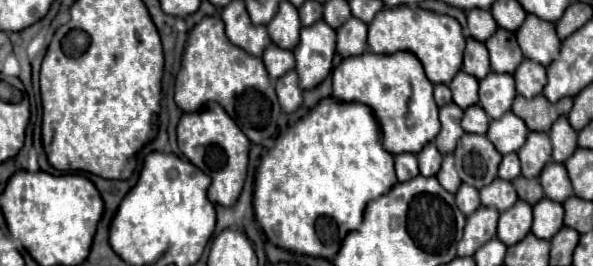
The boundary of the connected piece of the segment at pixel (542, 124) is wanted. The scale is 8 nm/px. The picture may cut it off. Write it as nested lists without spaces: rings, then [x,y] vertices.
[[[516,95],[512,105],[512,111],[520,115],[520,119],[524,119],[530,131],[548,131],[548,127],[556,121],[556,117],[568,115],[570,109],[572,109],[572,97],[564,97],[556,103],[550,103],[544,95],[536,95],[532,99]]]

